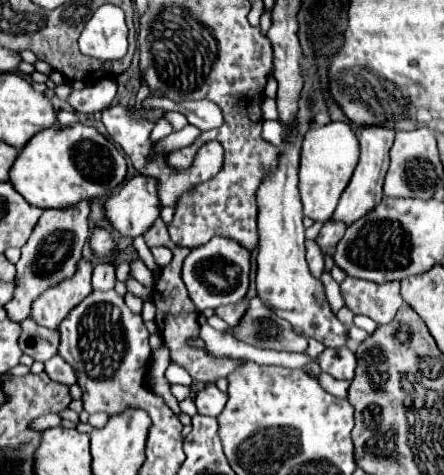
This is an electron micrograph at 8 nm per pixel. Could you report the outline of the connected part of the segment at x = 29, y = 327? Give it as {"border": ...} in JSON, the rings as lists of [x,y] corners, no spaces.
{"border":[[[25,319],[21,323],[21,335],[19,335],[19,347],[25,355],[33,357],[33,361],[47,361],[57,353],[57,343],[59,343],[59,333],[49,331],[33,319]]]}

